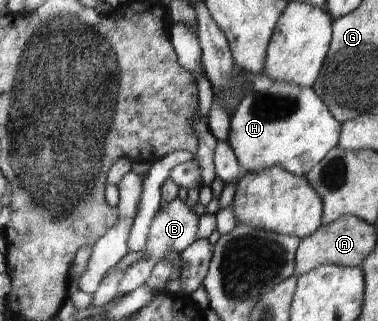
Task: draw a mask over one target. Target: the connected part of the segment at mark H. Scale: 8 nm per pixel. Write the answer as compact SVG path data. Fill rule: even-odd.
M264 74L252 77L248 93L236 106L230 123L227 143L236 160L248 172L262 172L265 168L280 167L291 174L307 175L327 154L338 146L342 124L331 114L326 103L312 87L299 87L294 83L275 81Z

